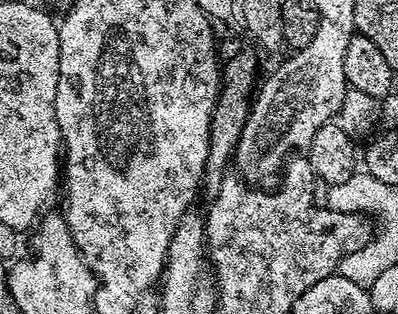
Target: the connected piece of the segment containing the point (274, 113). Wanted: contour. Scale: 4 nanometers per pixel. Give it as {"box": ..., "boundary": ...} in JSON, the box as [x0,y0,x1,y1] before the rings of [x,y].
{"box":[234,24,350,176],"boundary":[[[319,24],[316,35],[296,50],[301,52],[278,65],[264,86],[259,87],[234,155],[237,161],[240,159],[242,171],[252,176],[279,173],[285,161],[297,150],[307,149],[320,127],[341,111],[344,96],[350,89],[344,69],[346,48],[340,44],[344,28],[336,28],[336,32],[328,32],[328,28],[332,24]]]}

